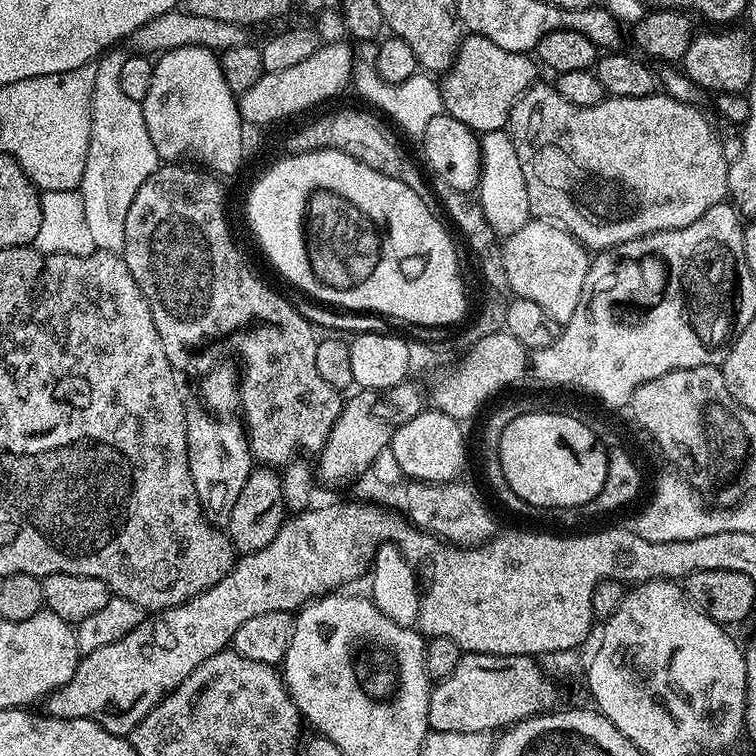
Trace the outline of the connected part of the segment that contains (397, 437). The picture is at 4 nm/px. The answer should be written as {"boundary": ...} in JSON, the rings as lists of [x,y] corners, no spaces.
{"boundary":[[[435,410],[420,412],[410,422],[398,426],[390,447],[401,473],[409,481],[425,484],[455,481],[464,468],[464,432],[460,428],[461,421]]]}

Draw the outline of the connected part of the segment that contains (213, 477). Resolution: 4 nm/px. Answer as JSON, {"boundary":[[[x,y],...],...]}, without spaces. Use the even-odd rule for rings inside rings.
{"boundary":[[[189,407],[185,411],[184,417],[186,418],[186,438],[188,439],[188,461],[190,462],[190,474],[194,478],[194,490],[198,492],[198,502],[204,511],[204,518],[209,524],[213,526],[227,525],[230,518],[230,510],[234,510],[234,502],[238,502],[238,494],[242,490],[242,486],[246,486],[246,478],[254,470],[254,461],[252,459],[252,452],[248,449],[248,433],[245,432],[243,423],[236,422],[236,424],[228,424],[232,422],[225,422],[220,418],[213,418],[203,407],[197,408]]]}

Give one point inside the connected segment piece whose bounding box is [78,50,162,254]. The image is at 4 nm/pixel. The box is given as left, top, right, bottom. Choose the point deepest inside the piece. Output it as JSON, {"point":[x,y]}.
{"point":[120,157]}

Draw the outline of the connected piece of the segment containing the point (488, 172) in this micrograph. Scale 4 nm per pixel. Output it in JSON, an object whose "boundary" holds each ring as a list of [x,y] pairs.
{"boundary":[[[507,131],[485,132],[479,137],[479,141],[481,157],[478,199],[480,209],[496,235],[507,238],[510,234],[522,230],[522,226],[526,226],[532,216],[530,198],[526,194],[526,178],[522,174],[522,162],[518,162],[518,150],[514,150],[514,142]]]}

